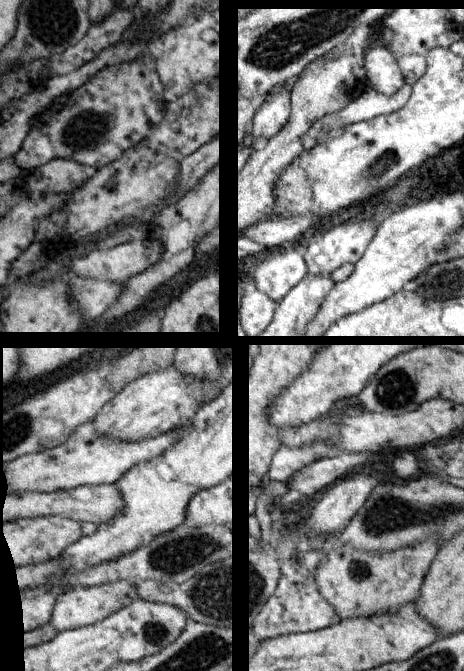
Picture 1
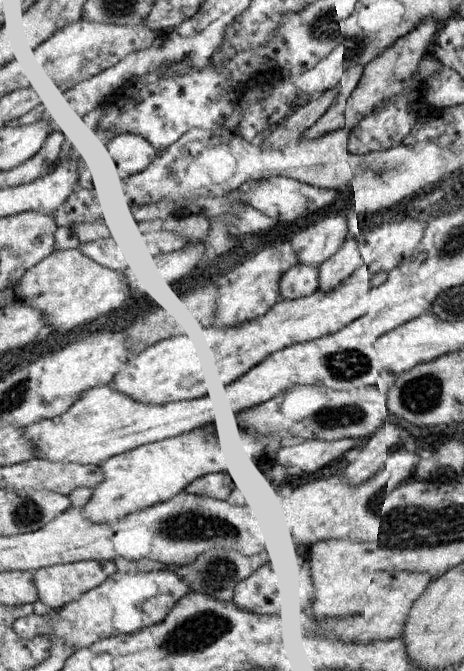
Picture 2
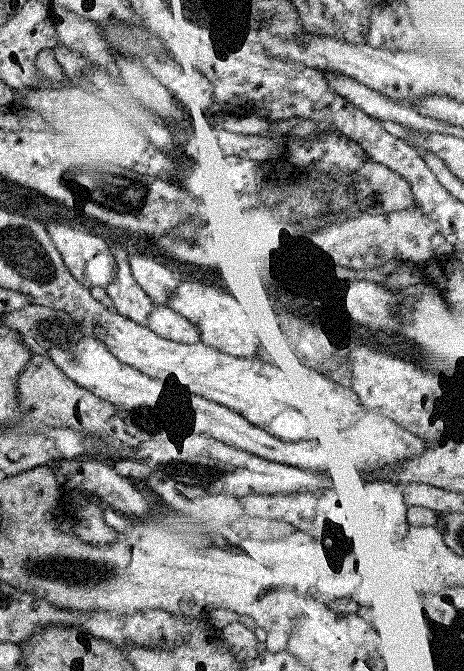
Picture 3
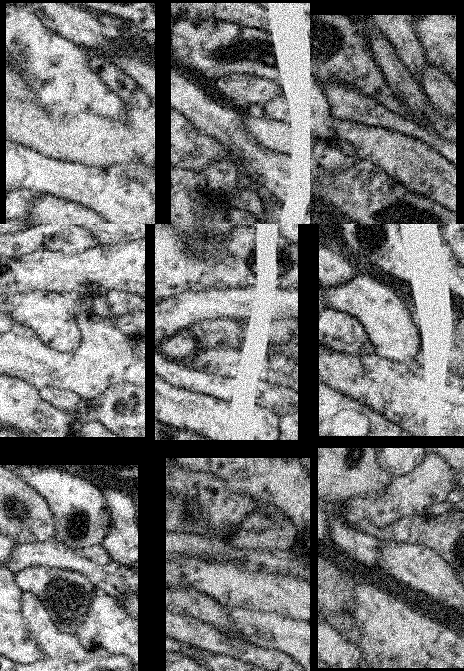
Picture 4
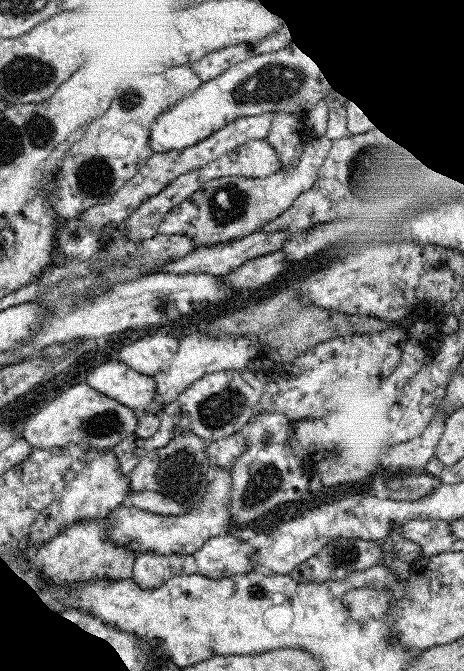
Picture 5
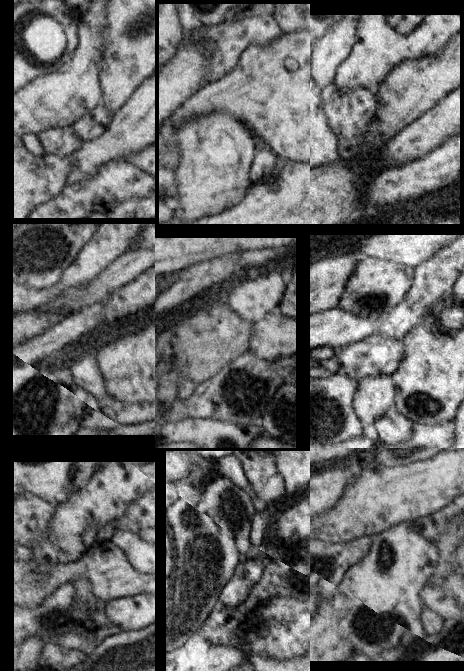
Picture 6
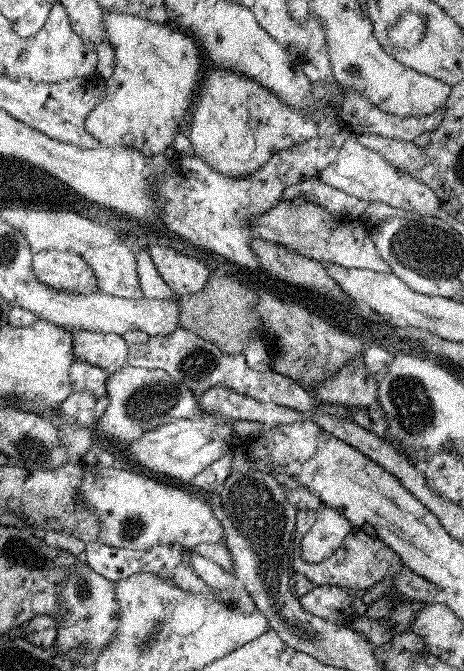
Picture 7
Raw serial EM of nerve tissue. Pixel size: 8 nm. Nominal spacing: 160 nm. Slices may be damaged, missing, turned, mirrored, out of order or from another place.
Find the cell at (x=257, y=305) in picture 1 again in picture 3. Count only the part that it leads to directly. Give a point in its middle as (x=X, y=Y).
(x=164, y=322)

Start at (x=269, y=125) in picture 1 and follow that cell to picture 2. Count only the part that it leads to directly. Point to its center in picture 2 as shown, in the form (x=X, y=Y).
(x=328, y=74)

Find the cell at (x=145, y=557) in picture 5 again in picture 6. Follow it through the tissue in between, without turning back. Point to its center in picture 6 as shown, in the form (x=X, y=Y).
(x=394, y=429)

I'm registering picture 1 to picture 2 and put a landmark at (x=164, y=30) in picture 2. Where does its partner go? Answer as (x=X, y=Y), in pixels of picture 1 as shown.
(x=95, y=49)

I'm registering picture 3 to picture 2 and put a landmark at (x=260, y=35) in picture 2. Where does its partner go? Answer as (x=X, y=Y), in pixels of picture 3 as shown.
(x=256, y=79)

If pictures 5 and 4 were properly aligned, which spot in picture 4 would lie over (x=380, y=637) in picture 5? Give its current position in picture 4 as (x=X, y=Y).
(x=81, y=175)

